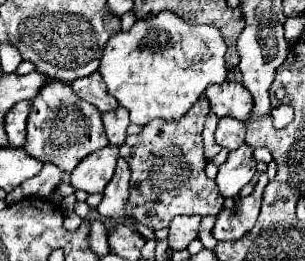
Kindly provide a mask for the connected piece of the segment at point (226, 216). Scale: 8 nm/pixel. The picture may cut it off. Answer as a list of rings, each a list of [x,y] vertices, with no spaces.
[[[261,173],[255,191],[247,197],[239,197],[237,211],[223,209],[217,215],[217,223],[215,223],[215,229],[213,229],[213,237],[217,241],[237,241],[247,231],[253,229],[257,215],[259,215],[259,209],[261,209],[261,193],[263,193],[263,187],[267,183],[269,183],[267,173]]]

